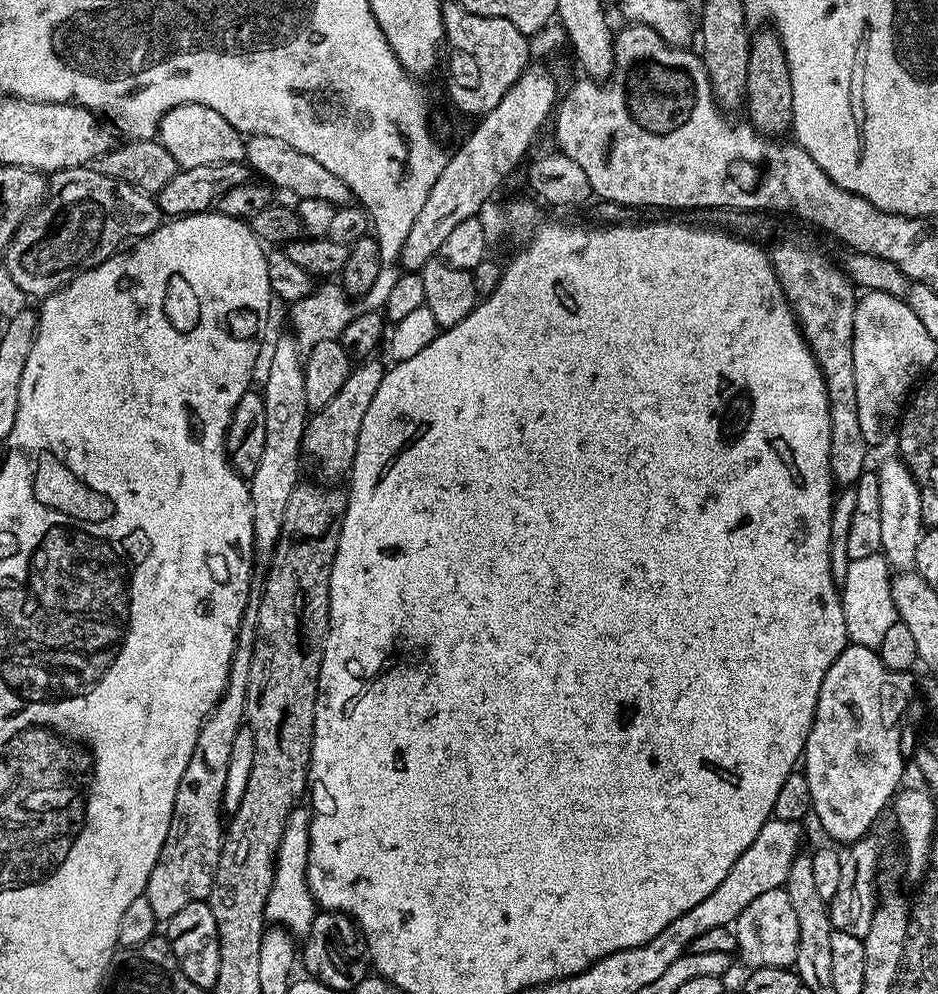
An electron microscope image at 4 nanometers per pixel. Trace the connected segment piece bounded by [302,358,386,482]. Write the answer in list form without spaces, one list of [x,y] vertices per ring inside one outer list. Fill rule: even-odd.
[[[376,358],[357,363],[332,401],[311,413],[304,432],[302,452],[320,467],[325,481],[336,482],[343,472],[344,475],[351,473],[354,454],[358,450],[358,433],[362,430],[362,421],[366,419],[366,410],[370,410],[370,402],[374,402],[374,394],[378,394],[378,386],[382,386],[385,371],[385,365],[380,365]]]

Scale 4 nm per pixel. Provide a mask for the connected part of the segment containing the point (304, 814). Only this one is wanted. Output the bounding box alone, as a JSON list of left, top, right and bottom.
[264,806,318,934]

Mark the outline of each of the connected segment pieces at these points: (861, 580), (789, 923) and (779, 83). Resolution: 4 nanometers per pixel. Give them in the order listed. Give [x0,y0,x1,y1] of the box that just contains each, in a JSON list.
[[839,552,898,649],[734,888,798,969],[746,26,794,138]]

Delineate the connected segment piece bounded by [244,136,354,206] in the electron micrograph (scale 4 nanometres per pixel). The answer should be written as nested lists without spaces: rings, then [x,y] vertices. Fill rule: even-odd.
[[[248,136],[244,146],[244,160],[253,173],[256,172],[261,181],[275,186],[277,189],[285,188],[293,192],[296,198],[322,198],[324,202],[330,202],[337,206],[348,206],[353,203],[354,197],[348,184],[342,182],[335,174],[330,174],[322,162],[314,162],[310,154],[302,154],[302,150],[294,150],[282,138],[270,138],[269,136]]]

